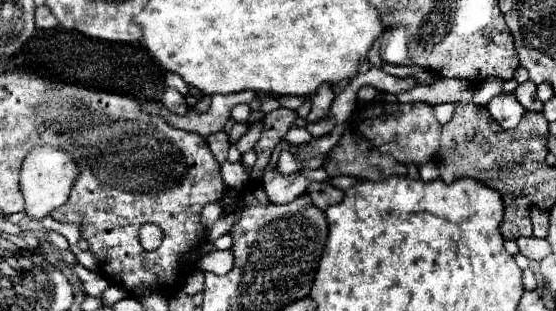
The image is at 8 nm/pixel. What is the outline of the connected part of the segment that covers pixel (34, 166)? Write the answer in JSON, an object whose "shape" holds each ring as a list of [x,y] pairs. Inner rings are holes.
{"shape":[[[51,145],[35,147],[27,153],[21,167],[21,191],[25,197],[25,213],[33,219],[41,219],[49,215],[53,209],[61,207],[71,191],[71,185],[79,179],[79,167],[75,165],[75,159],[69,157],[67,151],[55,149]]]}

